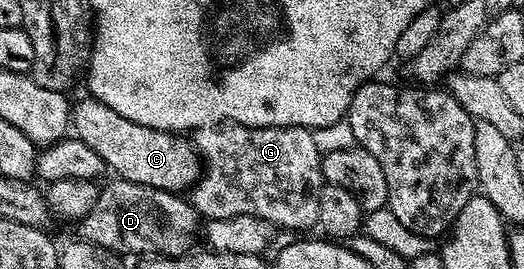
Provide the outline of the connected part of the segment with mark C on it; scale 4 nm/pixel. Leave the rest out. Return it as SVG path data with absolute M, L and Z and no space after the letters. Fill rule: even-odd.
M94 98L86 99L72 107L71 128L78 140L85 142L85 146L89 146L89 150L97 150L104 165L110 171L112 168L118 179L153 186L176 194L186 193L195 187L195 183L199 181L201 175L201 157L199 151L195 149L194 143L186 135L162 132L156 128L141 126L137 122L129 122L129 118L121 118L121 114L117 114L117 110L109 110L109 106L105 106L105 102Z

